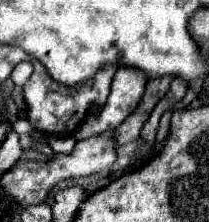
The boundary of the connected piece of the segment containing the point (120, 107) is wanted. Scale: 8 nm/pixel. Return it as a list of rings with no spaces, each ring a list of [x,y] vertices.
[[[120,66],[114,76],[114,82],[112,82],[108,102],[104,104],[100,116],[84,120],[80,124],[80,128],[76,130],[74,138],[82,140],[88,136],[100,134],[108,128],[120,126],[128,118],[128,114],[134,112],[136,106],[140,104],[146,82],[148,82],[148,76],[144,76],[142,70]]]

